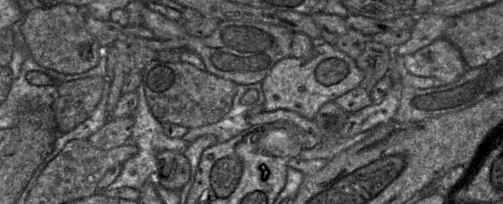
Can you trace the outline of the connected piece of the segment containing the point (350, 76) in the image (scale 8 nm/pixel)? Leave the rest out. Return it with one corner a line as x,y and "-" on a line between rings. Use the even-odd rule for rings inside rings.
318,41
307,58
289,56
272,67
262,81
264,109
265,112
285,109
314,119
324,104
360,86
364,78
364,72
357,66
355,59
328,42

